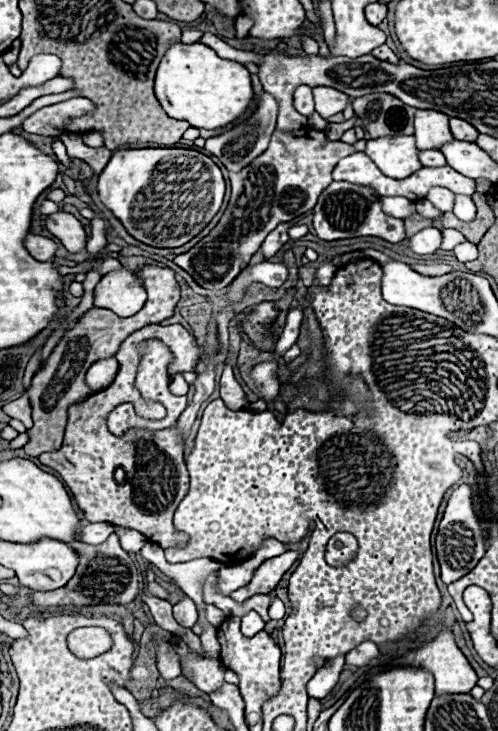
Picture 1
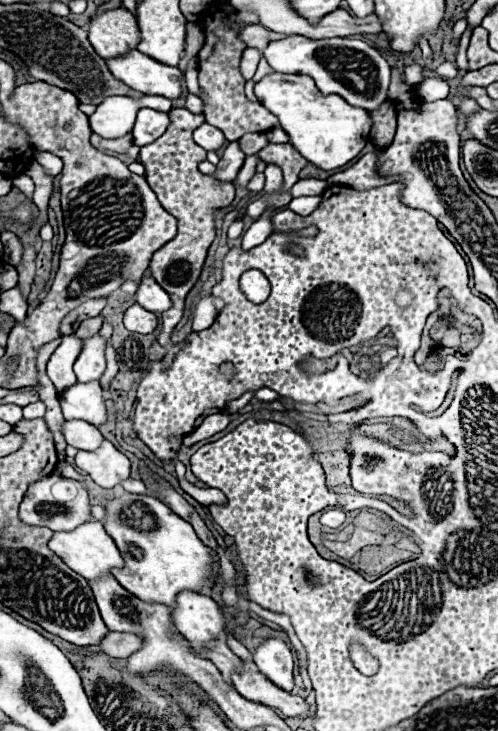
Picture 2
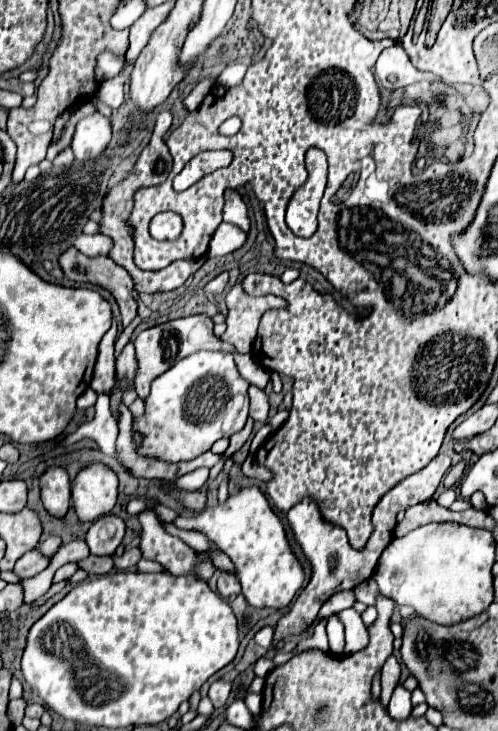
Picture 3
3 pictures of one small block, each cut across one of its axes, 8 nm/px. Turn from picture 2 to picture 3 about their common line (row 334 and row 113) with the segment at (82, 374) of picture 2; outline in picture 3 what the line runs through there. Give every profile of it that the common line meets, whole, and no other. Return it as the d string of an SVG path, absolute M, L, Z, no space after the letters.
M94 112L82 118L76 124L76 132L72 138L72 150L76 162L88 162L98 158L110 142L110 120L100 112Z

